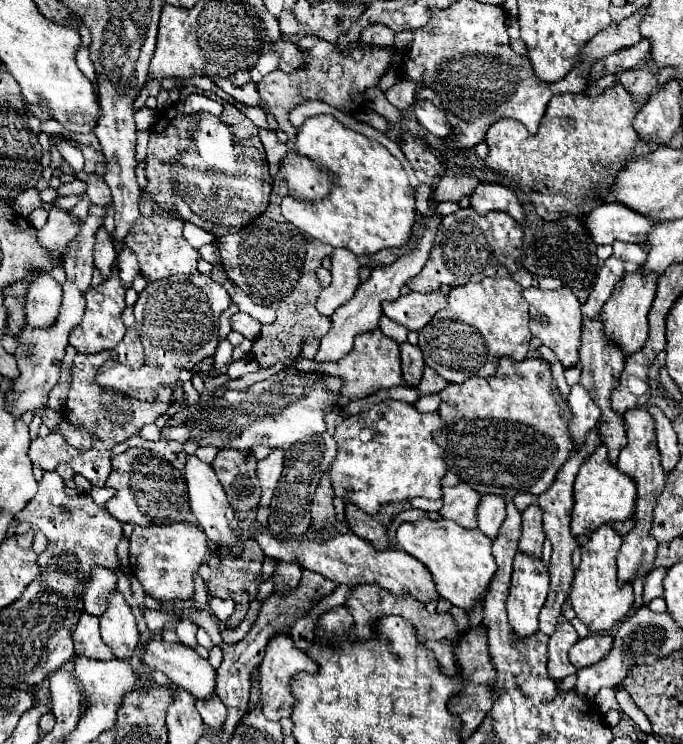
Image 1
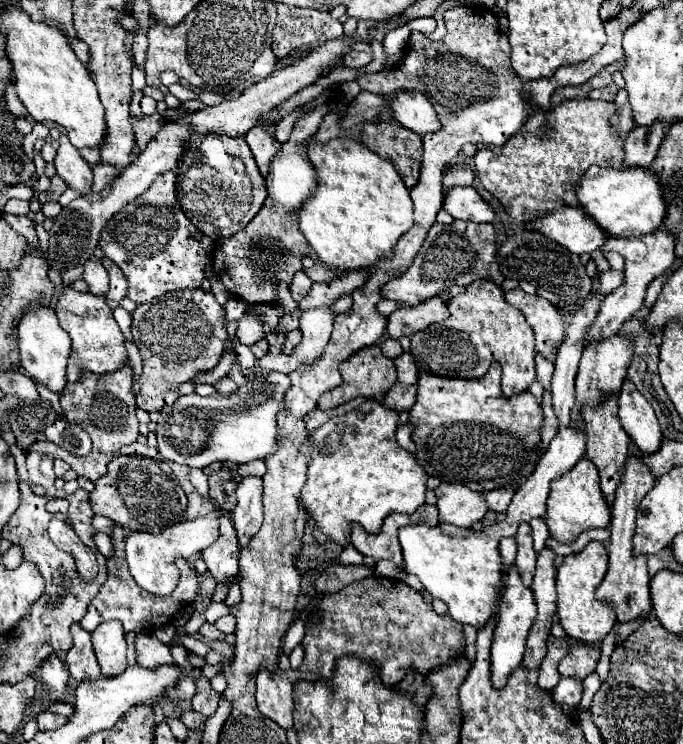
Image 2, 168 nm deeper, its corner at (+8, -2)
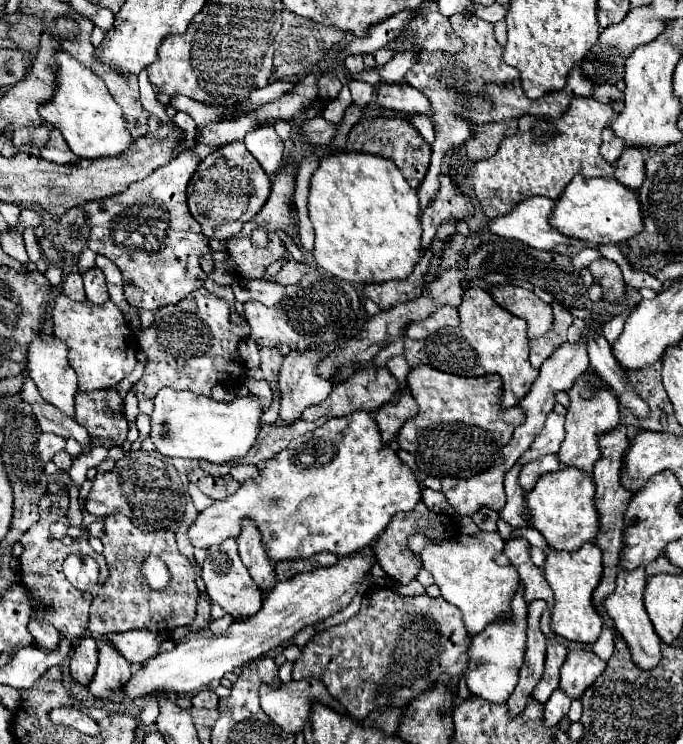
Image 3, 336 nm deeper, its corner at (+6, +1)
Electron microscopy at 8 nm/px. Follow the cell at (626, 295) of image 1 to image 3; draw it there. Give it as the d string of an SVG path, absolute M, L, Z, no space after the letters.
M582 373L574 385L566 391L570 397L570 407L566 413L566 439L562 443L562 449L558 451L558 459L568 465L568 467L582 467L582 471L592 473L594 461L598 459L598 441L596 441L596 433L604 433L606 429L612 429L614 425L618 425L620 421L620 411L618 411L618 399L616 395L610 391L610 387L596 385L596 393L592 393L594 397L584 399L582 397L582 389L588 389L590 383L590 373Z

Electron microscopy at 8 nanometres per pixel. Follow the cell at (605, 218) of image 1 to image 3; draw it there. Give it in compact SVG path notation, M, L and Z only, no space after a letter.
M530 197L518 203L512 213L492 219L490 231L506 239L522 241L536 249L554 249L558 245L570 245L572 239L550 225L550 215L554 207L554 199Z

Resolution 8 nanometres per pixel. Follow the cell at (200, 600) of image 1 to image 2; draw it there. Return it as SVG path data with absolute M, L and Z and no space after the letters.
M118 524L112 530L112 543L114 554L107 560L108 578L104 582L104 586L100 588L98 596L90 602L86 616L82 618L80 626L86 628L86 632L94 632L98 624L106 622L106 620L120 620L124 626L124 632L148 632L148 630L156 630L160 624L168 624L176 618L176 614L184 608L184 604L190 604L196 598L196 592L200 588L198 584L198 576L196 572L188 566L188 562L184 558L176 558L176 566L182 566L180 570L180 588L176 588L174 594L170 596L154 596L150 592L146 592L144 588L140 588L126 564L124 558L124 536L128 536L126 528L120 528Z

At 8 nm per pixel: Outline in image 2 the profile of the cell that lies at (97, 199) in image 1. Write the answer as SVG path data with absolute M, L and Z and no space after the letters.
M60 136L60 148L54 158L56 174L74 190L80 190L82 194L90 194L92 184L92 168L90 164L80 156L80 152L70 144L68 136Z

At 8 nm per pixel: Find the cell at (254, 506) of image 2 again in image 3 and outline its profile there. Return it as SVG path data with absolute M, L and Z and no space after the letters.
M250 519L242 521L242 531L236 541L238 541L240 559L248 567L254 581L260 585L260 589L262 589L262 585L270 585L270 589L272 589L276 583L276 573L274 573L272 561L266 555L264 545L262 545L260 529L254 527L254 521L250 521Z

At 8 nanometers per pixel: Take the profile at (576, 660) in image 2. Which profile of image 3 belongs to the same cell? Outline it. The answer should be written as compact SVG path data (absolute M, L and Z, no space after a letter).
M572 649L560 669L560 687L572 697L580 697L594 679L604 671L606 663L590 649Z

